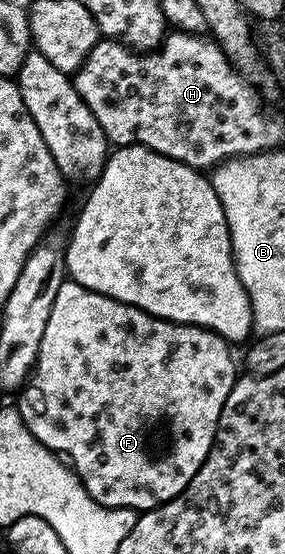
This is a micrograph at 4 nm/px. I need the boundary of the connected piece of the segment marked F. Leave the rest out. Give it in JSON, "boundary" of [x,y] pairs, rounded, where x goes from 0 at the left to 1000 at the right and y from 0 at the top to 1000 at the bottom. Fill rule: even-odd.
{"boundary":[[[246,502],[228,504],[218,516],[204,516],[204,531],[189,538],[189,554],[175,560],[175,574],[161,579],[161,596],[147,601],[147,625],[133,625],[133,646],[126,661],[112,666],[109,679],[98,681],[81,700],[67,702],[70,729],[63,727],[63,742],[77,762],[105,776],[105,783],[119,783],[119,791],[133,791],[133,798],[147,798],[147,805],[161,805],[200,823],[221,827],[246,839],[267,861],[288,870],[288,877],[316,892],[316,899],[330,899],[330,906],[344,906],[375,917],[470,917],[481,921],[516,921],[523,917],[551,917],[558,910],[579,910],[586,903],[604,903],[628,892],[639,883],[667,870],[667,863],[681,863],[681,856],[695,856],[695,848],[709,841],[709,834],[737,819],[737,805],[758,789],[758,771],[765,769],[765,755],[779,747],[779,733],[793,733],[793,718],[807,711],[807,704],[828,693],[835,684],[835,670],[828,671],[828,657],[814,652],[814,635],[804,616],[782,614],[775,606],[698,592],[677,585],[614,585],[593,578],[558,578],[551,570],[512,567],[498,560],[484,560],[470,552],[456,552],[442,545],[414,545],[400,538],[372,538],[372,531],[344,531],[330,523],[302,523],[302,516],[288,516],[274,509],[260,509]]]}

